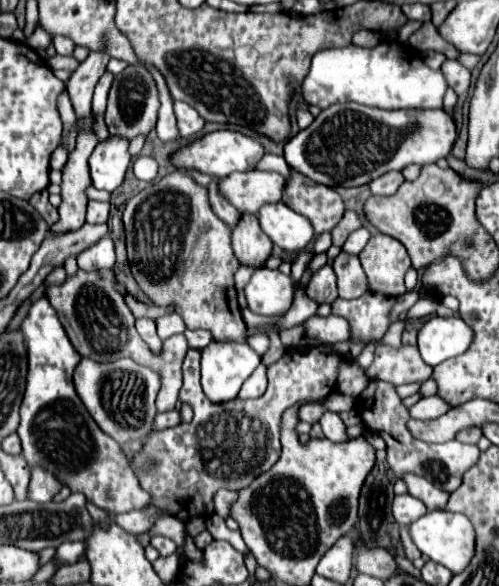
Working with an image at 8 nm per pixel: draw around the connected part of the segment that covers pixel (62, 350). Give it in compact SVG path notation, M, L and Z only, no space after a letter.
M48 298L32 304L22 322L22 332L28 348L28 384L20 406L18 436L28 464L54 470L54 478L62 486L86 494L94 506L106 512L120 514L148 506L150 494L136 482L122 448L100 430L76 394L72 374L82 356L70 344Z

